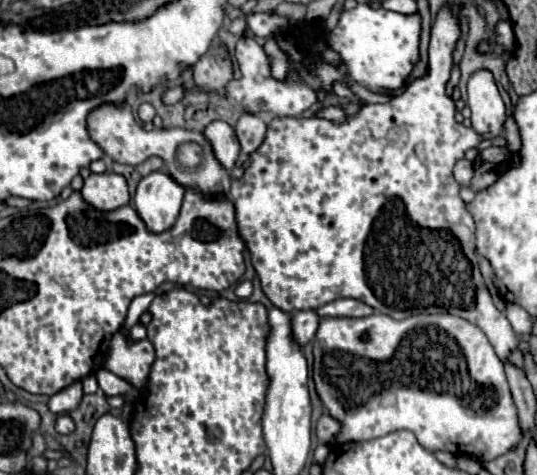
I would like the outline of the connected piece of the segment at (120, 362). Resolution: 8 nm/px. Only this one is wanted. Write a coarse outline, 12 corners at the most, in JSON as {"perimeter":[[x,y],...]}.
{"perimeter":[[117,332],[105,368],[143,388],[153,366],[149,340]]}

